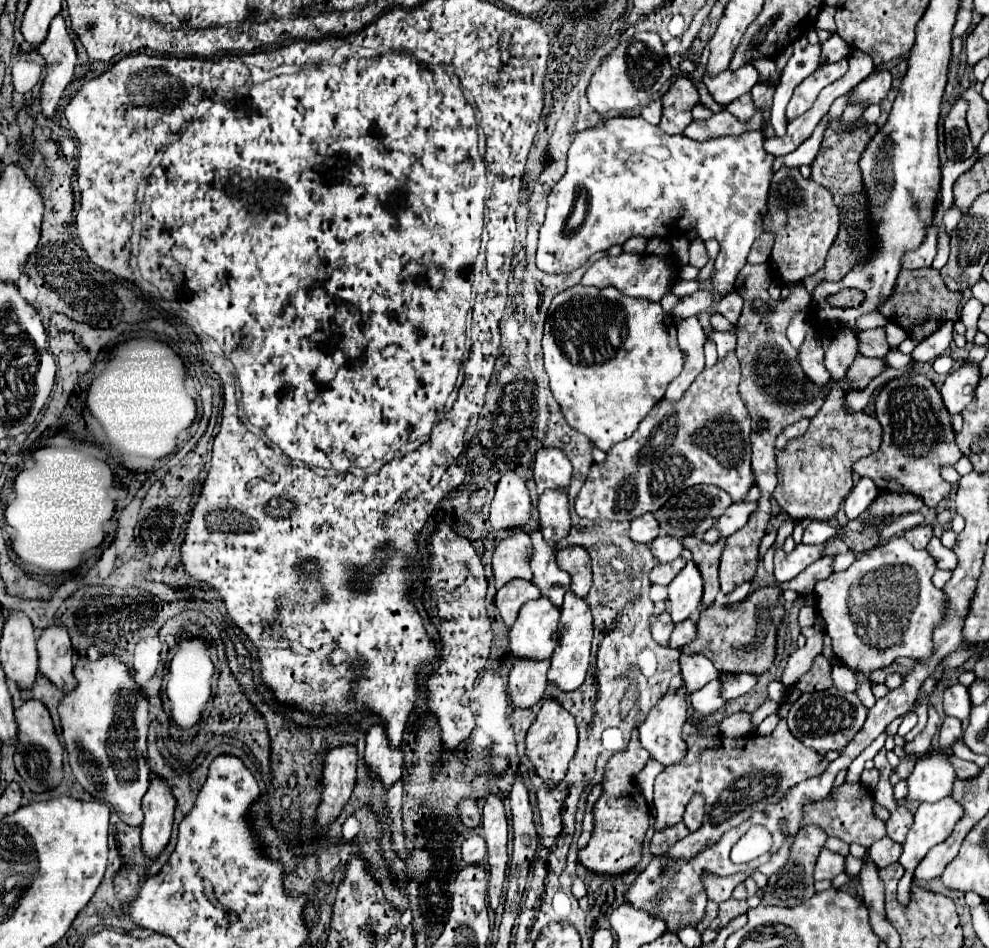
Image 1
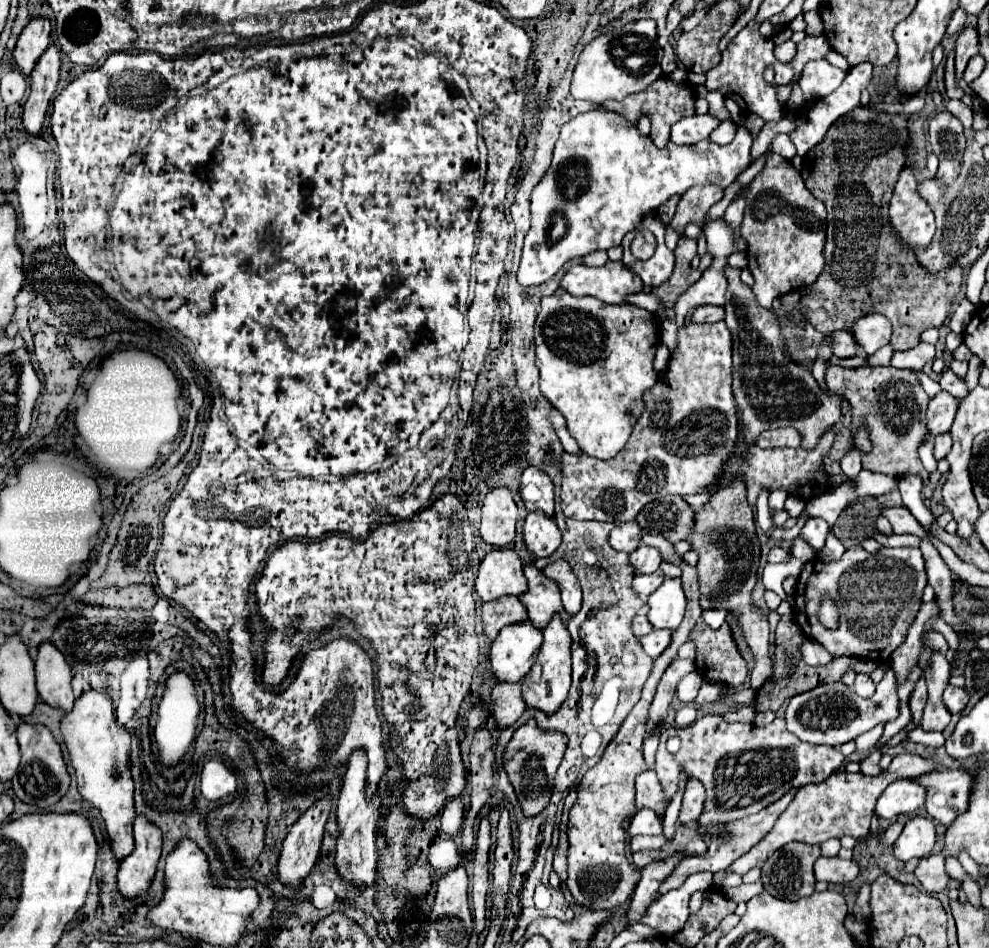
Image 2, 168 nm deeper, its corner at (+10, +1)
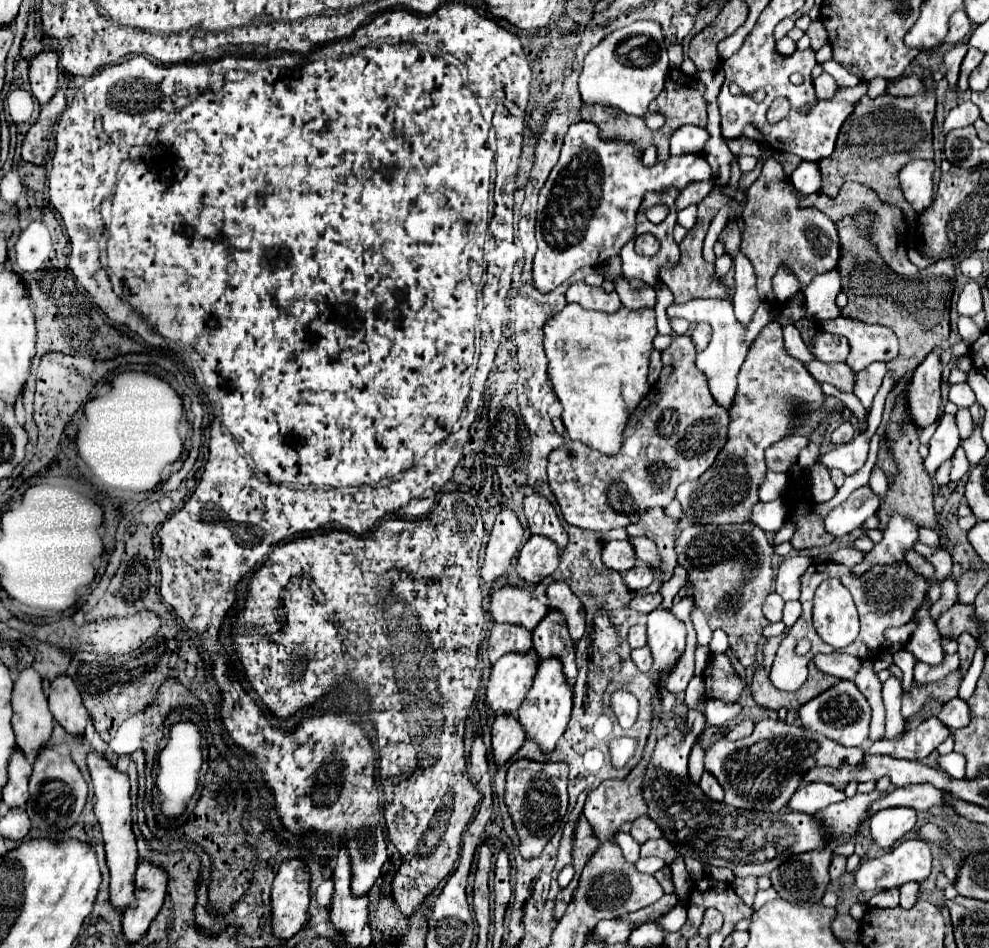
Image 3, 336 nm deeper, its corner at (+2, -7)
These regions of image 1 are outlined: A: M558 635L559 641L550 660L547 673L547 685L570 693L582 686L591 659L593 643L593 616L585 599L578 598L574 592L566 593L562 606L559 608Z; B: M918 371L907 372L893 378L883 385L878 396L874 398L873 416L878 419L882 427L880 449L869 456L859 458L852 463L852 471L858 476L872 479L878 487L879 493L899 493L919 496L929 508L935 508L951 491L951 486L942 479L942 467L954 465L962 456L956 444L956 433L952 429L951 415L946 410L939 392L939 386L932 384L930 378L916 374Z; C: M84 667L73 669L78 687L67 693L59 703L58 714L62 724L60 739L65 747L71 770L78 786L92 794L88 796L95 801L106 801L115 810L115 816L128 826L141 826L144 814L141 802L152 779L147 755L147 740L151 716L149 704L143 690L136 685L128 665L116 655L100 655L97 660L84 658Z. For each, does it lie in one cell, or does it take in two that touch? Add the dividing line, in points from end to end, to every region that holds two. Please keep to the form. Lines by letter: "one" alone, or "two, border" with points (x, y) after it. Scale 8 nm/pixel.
A: one
B: one
C: one

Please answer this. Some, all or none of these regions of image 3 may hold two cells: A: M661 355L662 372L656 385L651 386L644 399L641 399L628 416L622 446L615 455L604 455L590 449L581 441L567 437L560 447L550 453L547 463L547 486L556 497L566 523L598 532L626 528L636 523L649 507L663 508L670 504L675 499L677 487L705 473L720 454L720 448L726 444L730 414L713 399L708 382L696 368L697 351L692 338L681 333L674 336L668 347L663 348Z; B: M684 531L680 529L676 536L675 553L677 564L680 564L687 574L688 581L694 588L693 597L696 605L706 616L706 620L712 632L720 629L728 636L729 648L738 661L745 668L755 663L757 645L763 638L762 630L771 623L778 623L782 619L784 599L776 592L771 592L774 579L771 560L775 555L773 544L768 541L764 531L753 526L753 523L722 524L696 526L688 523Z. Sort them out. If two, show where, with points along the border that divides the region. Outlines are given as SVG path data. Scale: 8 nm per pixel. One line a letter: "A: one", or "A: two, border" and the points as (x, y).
A: one
B: two, border (770, 591), (763, 600), (762, 612), (771, 622)

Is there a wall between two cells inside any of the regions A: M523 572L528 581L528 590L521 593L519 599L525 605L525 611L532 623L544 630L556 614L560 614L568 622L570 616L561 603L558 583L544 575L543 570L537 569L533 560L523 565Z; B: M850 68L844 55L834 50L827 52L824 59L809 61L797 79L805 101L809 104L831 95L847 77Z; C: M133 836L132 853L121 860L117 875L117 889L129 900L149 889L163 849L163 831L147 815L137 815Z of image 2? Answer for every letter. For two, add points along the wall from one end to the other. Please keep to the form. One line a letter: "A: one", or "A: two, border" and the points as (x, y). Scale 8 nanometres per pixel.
A: one
B: two, border (824, 58), (835, 65), (846, 72)
C: one

